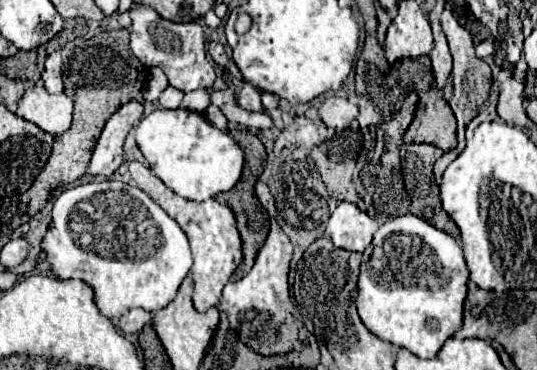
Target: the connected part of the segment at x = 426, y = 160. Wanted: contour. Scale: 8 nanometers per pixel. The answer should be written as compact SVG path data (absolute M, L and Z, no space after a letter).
M403 143L401 145L401 167L403 167L403 181L405 181L405 189L411 197L411 205L409 211L421 219L425 219L427 223L431 223L433 227L449 233L455 241L459 241L459 229L453 223L453 219L441 209L441 199L439 199L439 187L433 181L433 165L435 161L443 155L441 149L437 149L435 145L417 145L417 143Z

